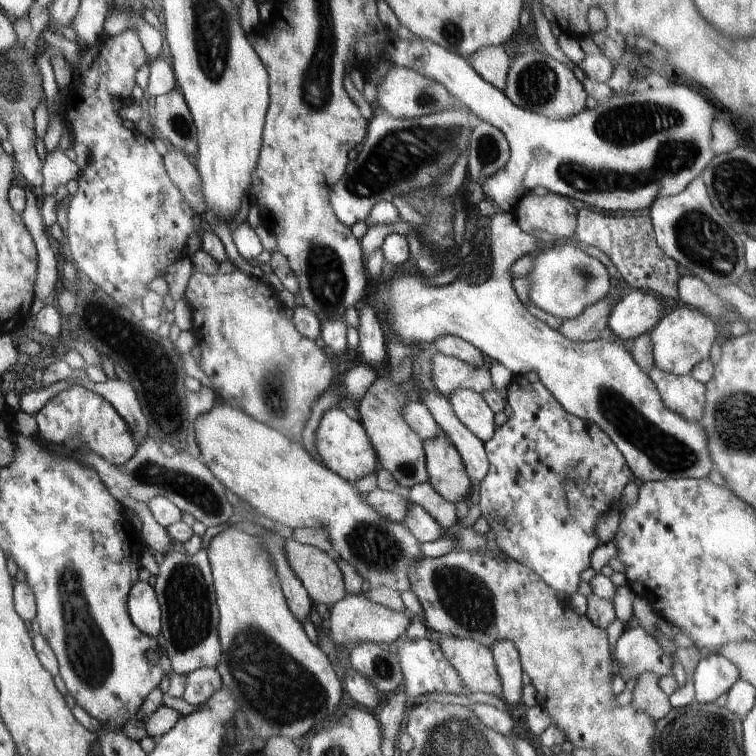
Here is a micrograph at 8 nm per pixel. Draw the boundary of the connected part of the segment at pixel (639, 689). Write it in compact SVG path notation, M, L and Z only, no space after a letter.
M644 672L635 677L636 685L632 691L630 704L634 704L634 708L644 710L654 722L666 718L672 707L668 701L669 696L658 686L660 676Z

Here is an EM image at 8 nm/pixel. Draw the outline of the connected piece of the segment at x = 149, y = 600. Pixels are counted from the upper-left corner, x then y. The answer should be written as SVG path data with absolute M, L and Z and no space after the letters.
M138 580L132 586L127 600L127 609L134 626L144 634L148 634L150 638L158 638L161 632L161 608L150 583Z

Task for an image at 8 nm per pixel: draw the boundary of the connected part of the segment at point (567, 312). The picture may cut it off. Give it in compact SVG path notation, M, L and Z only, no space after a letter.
M567 238L560 239L553 247L531 254L534 268L527 276L530 280L530 308L544 310L556 318L572 319L608 296L610 276L606 266L596 257L586 254L582 247L581 243Z

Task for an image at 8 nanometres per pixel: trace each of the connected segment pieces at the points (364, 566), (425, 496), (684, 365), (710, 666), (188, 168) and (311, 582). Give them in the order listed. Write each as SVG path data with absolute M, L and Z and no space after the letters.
M217 401L212 409L196 416L196 442L202 462L208 470L241 500L248 502L259 514L280 522L290 528L322 528L328 534L333 555L338 555L341 562L350 564L360 578L370 586L386 586L402 593L410 590L410 572L424 558L421 542L408 530L404 521L392 522L380 516L368 502L366 495L356 490L353 482L340 478L338 474L316 462L311 454L300 444L292 442L280 432L254 420L243 410L233 408L226 402Z
M429 482L411 487L406 491L406 497L408 502L424 508L443 529L452 528L452 524L459 521L455 504L446 502Z
M681 304L665 313L657 325L650 331L654 364L668 374L689 375L696 364L710 359L710 350L719 336L718 323L704 312Z
M703 655L694 673L695 700L700 704L714 703L719 696L726 694L738 679L738 668L728 658L724 658L724 655Z
M175 149L163 156L163 162L168 178L178 188L182 198L190 204L194 214L201 214L206 218L208 206L204 202L202 180L193 160Z
M294 539L285 540L284 552L292 572L298 576L314 604L322 602L330 607L346 596L344 577L333 555Z

